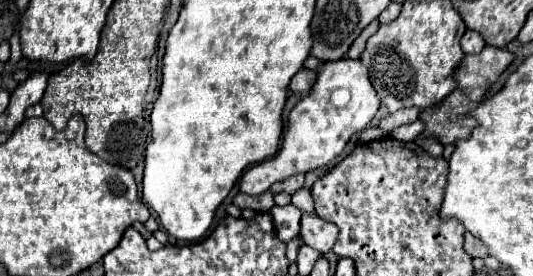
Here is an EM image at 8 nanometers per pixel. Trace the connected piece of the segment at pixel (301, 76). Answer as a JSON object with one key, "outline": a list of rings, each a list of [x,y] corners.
{"outline":[[[301,69],[297,75],[293,75],[293,79],[289,83],[289,89],[299,95],[299,93],[307,93],[313,83],[315,83],[315,71]]]}

